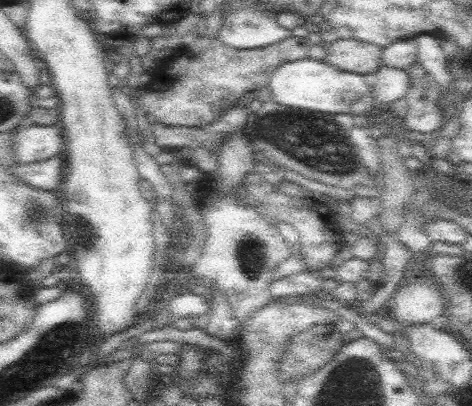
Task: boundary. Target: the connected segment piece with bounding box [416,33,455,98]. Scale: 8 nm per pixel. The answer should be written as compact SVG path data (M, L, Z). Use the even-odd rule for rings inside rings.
M422 33L416 38L417 62L420 62L424 69L436 79L442 90L442 98L448 94L450 84L455 84L447 68L447 56L442 49L443 39L433 34Z

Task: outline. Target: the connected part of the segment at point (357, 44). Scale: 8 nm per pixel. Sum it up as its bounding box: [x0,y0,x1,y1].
[325,39,384,76]

